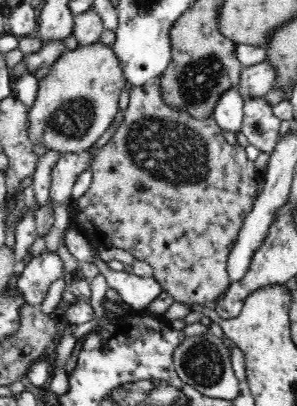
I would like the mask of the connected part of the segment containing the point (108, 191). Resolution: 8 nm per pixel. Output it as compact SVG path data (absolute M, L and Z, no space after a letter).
M157 80L149 82L144 86L135 86L129 89L129 102L127 108L122 112L123 121L116 128L110 141L99 151L97 164L89 166L92 180L87 191L75 200L75 210L77 211L73 225L76 229L96 247L121 248L129 252L136 260L147 262L154 270L154 279L160 284L162 290L166 290L179 303L187 304L193 302L209 302L219 299L229 288L232 280L226 271L228 252L231 250L237 233L245 222L245 216L251 212L254 200L260 193L259 176L256 173L253 161L246 155L246 148L239 145L233 147L225 141L224 133L217 126L213 117L205 120L191 118L186 112L171 110L161 96L159 82Z

